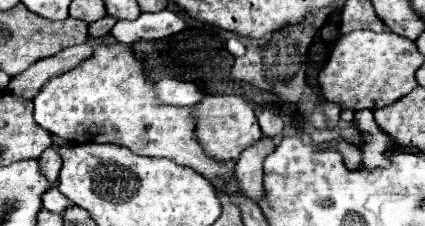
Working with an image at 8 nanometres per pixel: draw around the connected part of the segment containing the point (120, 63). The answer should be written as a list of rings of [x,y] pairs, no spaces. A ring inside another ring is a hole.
[[[96,45],[94,55],[82,63],[82,67],[76,67],[74,71],[68,71],[64,75],[58,75],[46,83],[46,87],[34,97],[34,119],[40,127],[46,131],[58,135],[64,141],[100,141],[100,143],[118,143],[128,147],[130,151],[138,155],[148,157],[168,157],[176,161],[178,165],[186,165],[194,169],[196,173],[210,179],[216,187],[224,187],[230,193],[236,191],[232,183],[226,183],[226,179],[232,175],[234,163],[216,163],[214,159],[208,159],[194,139],[194,117],[190,113],[190,107],[168,107],[158,103],[154,95],[154,83],[144,77],[142,65],[134,59],[134,53],[130,47],[124,45]]]

